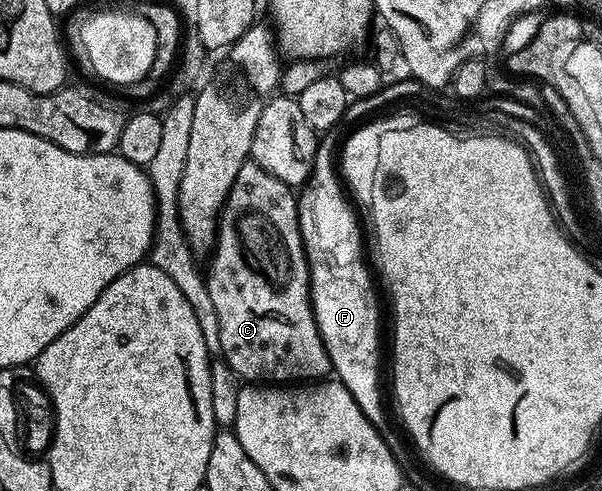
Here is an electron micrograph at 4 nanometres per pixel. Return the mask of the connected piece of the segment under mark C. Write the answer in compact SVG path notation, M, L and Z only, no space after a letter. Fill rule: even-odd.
M247 162L242 166L221 209L217 244L207 263L209 272L207 268L204 273L205 285L215 305L215 314L219 314L220 355L242 381L260 382L265 386L293 386L298 382L320 382L330 375L329 355L313 317L309 262L301 241L294 189L255 163Z

